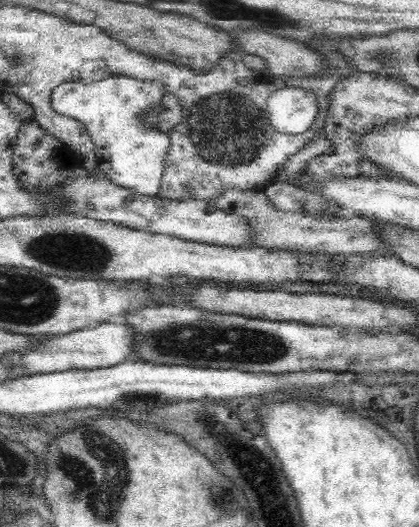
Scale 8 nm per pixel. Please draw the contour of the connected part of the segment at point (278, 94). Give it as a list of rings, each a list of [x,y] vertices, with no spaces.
[[[286,88],[275,91],[268,99],[269,121],[279,134],[301,135],[317,119],[319,102],[315,93]]]

